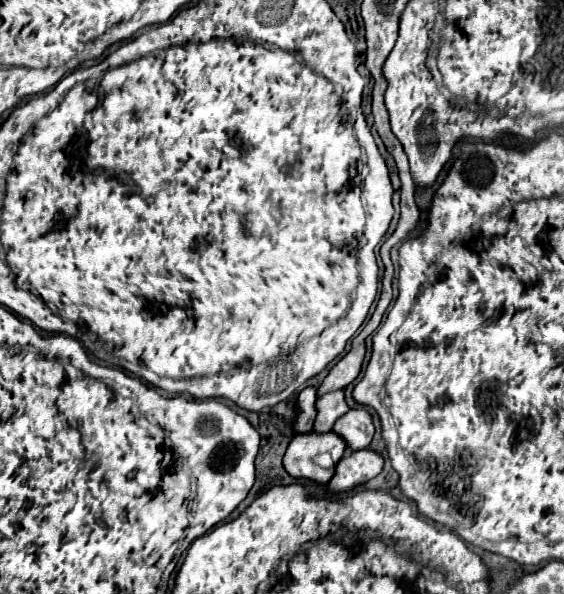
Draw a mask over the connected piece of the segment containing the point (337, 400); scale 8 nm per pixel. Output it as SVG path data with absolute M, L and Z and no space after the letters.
M336 390L332 394L326 394L324 398L318 398L316 410L318 410L318 416L314 420L314 430L320 432L320 434L324 434L324 432L330 432L332 426L334 426L334 422L340 416L344 416L350 408L344 402L344 392Z

